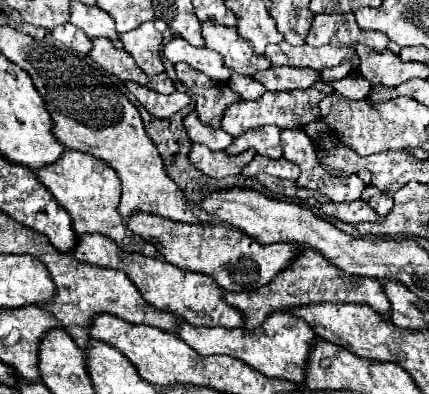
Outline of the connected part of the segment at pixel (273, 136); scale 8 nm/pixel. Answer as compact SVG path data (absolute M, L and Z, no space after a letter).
M258 127L256 131L248 131L248 135L242 135L240 139L234 139L232 147L226 149L228 155L238 155L246 149L254 149L260 155L266 155L270 159L282 157L282 145L280 145L280 127Z

